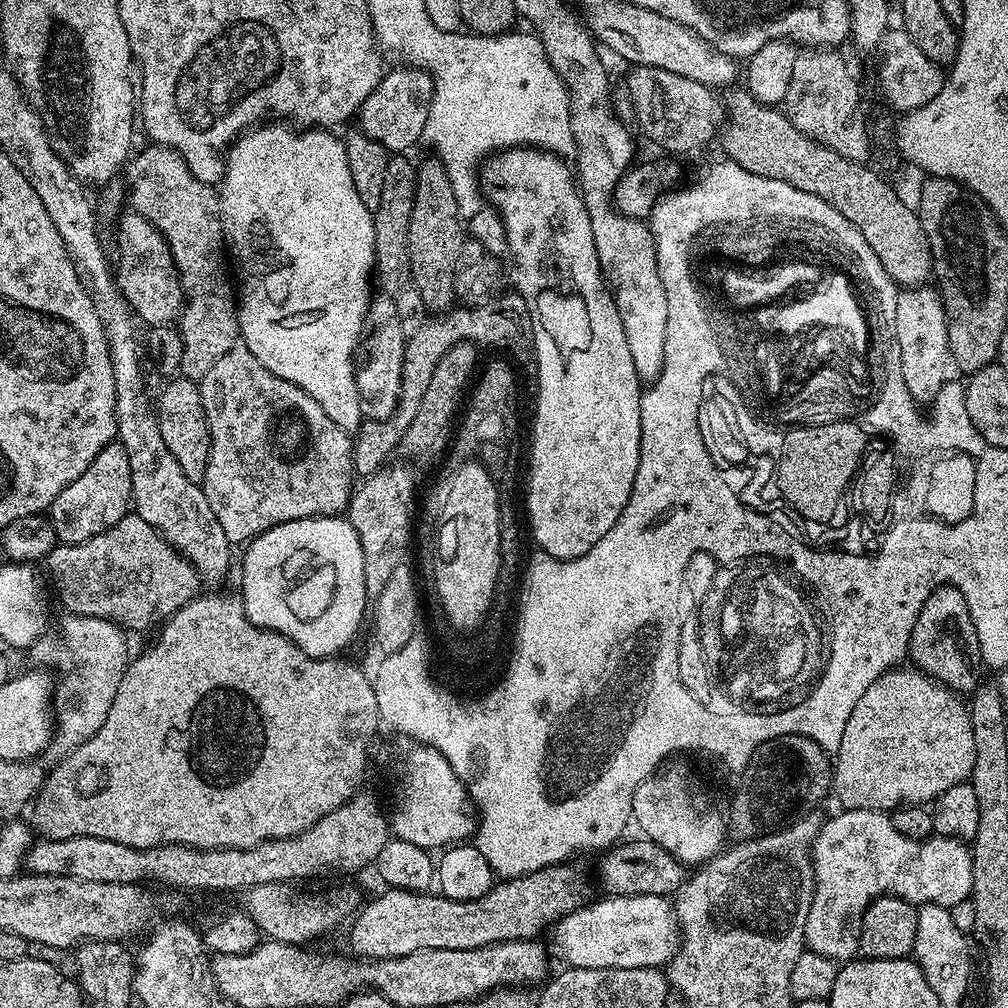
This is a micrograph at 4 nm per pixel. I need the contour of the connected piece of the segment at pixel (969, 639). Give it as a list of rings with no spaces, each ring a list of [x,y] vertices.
[[[952,584],[939,585],[926,602],[922,602],[922,610],[908,639],[908,656],[925,676],[945,684],[953,692],[971,694],[976,691],[976,667],[982,664],[978,634],[968,613],[966,598]]]

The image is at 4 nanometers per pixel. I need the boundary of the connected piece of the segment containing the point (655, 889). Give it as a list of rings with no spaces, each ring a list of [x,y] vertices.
[[[639,838],[628,840],[609,847],[600,860],[600,880],[604,883],[604,892],[609,896],[655,896],[671,897],[680,891],[681,884],[686,879],[685,865],[681,864],[662,846],[652,840]]]

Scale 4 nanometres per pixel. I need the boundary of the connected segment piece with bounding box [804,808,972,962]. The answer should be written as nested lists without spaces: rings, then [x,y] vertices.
[[[849,808],[840,810],[837,816],[832,816],[823,821],[820,825],[820,833],[816,835],[816,841],[812,844],[812,869],[814,870],[814,878],[816,879],[816,889],[814,890],[814,898],[810,906],[810,918],[806,918],[806,934],[804,942],[807,951],[814,954],[822,954],[826,958],[837,962],[848,962],[859,953],[860,950],[860,927],[862,926],[862,914],[866,914],[868,903],[878,899],[879,896],[897,896],[906,902],[914,905],[937,904],[943,908],[951,910],[958,902],[969,899],[972,895],[972,853],[969,845],[962,840],[954,838],[946,838],[945,836],[931,835],[927,840],[915,840],[914,838],[906,838],[902,834],[898,834],[898,830],[894,830],[891,815],[887,812],[875,812],[874,810],[862,810],[861,808]]]

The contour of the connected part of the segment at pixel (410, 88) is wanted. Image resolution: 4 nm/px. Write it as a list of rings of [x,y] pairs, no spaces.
[[[396,66],[385,71],[378,86],[360,104],[359,131],[365,132],[374,142],[382,142],[389,154],[404,154],[423,141],[426,118],[432,101],[432,74],[419,66]]]

